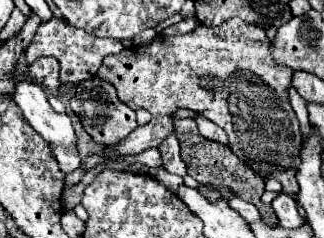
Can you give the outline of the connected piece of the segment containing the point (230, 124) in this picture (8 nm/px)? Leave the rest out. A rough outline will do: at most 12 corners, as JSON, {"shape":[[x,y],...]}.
{"shape":[[233,17],[105,57],[97,77],[153,117],[225,129],[299,191],[303,137],[265,29]]}

